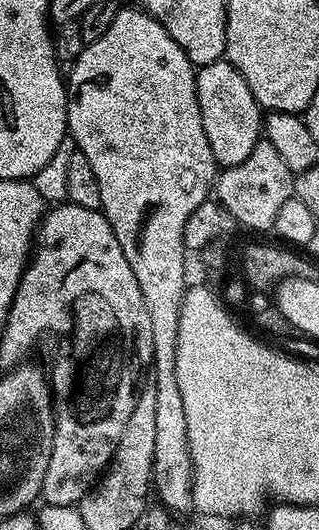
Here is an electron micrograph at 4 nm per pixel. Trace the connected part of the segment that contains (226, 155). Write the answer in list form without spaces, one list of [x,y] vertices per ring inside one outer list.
[[[225,60],[201,67],[196,77],[200,116],[204,120],[204,136],[208,136],[215,163],[225,168],[248,160],[248,155],[252,153],[252,148],[256,148],[264,130],[264,114],[252,96],[252,88],[244,84],[244,76],[236,72],[234,65]]]

